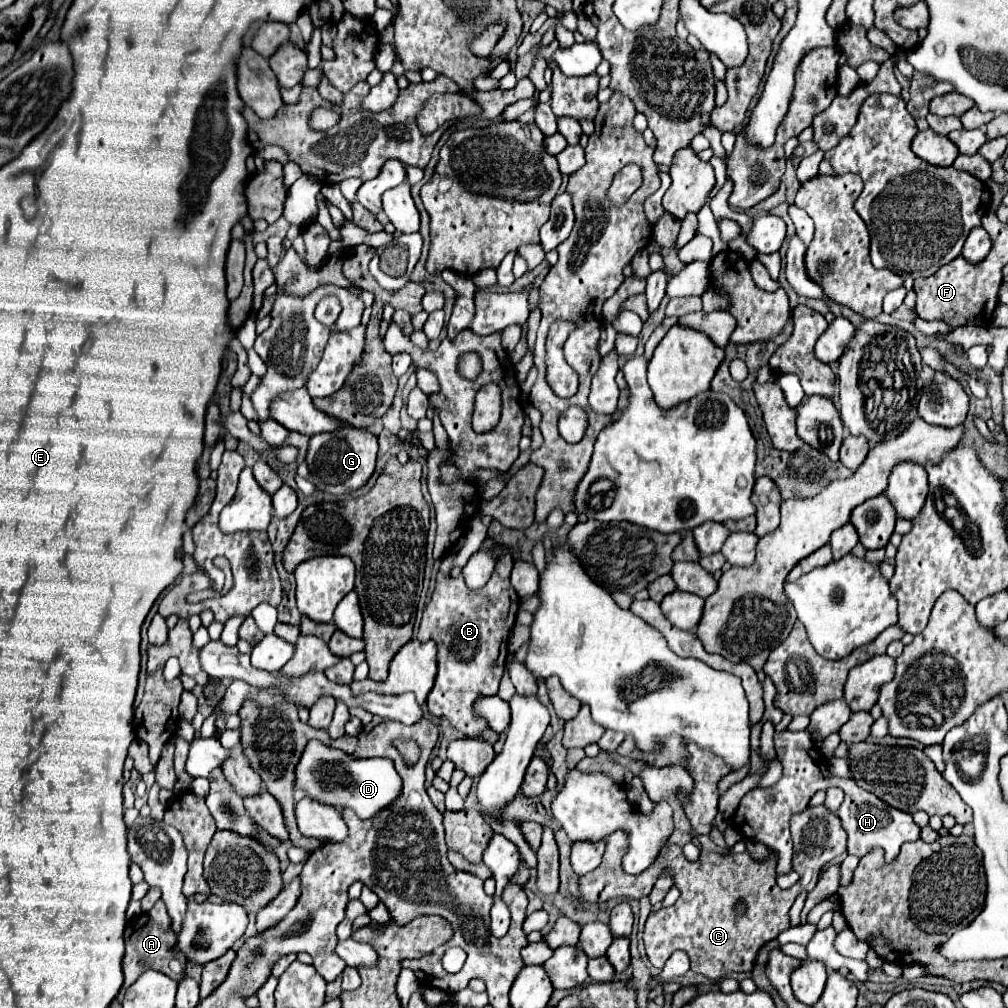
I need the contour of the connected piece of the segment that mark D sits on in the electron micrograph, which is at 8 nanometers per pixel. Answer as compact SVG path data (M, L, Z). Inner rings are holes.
M312 739L296 765L294 787L302 789L310 799L334 807L336 811L352 809L360 819L370 819L400 797L402 779L394 769L394 761L386 757L354 759L342 749L334 749Z

